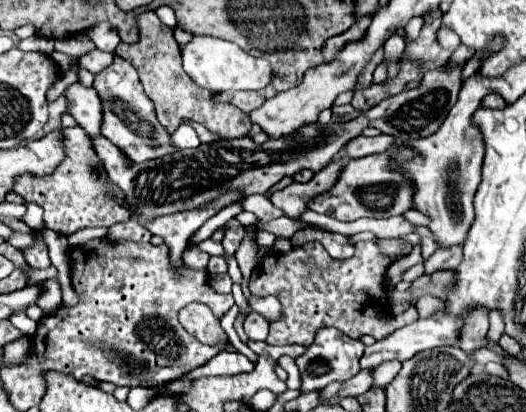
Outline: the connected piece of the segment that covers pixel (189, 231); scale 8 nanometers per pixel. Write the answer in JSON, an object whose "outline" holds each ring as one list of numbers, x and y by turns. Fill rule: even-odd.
{"outline":[[226,191,222,193,222,197,218,197,218,201,204,205,202,209,162,215,162,217,156,217,154,221,148,221,144,227,154,235,164,237,164,243,170,249,170,259,176,265,180,265,182,253,186,249,186,241,190,239,190,235,194,235,204,225,206,219,214,217,220,209,242,201,242,197,244,197,242,191]]}

